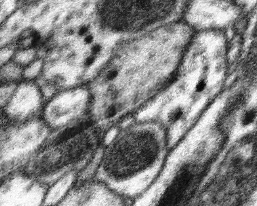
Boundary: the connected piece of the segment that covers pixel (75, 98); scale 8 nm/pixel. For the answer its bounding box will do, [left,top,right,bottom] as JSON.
[41,84,91,130]

